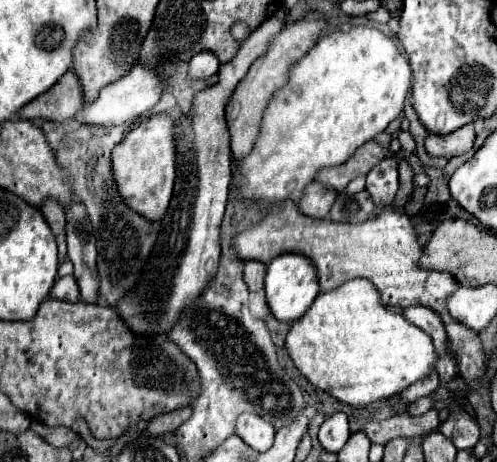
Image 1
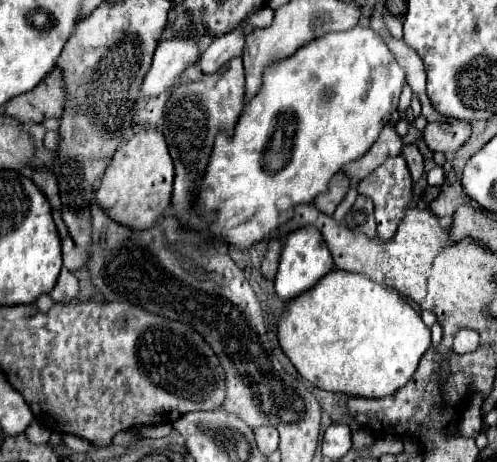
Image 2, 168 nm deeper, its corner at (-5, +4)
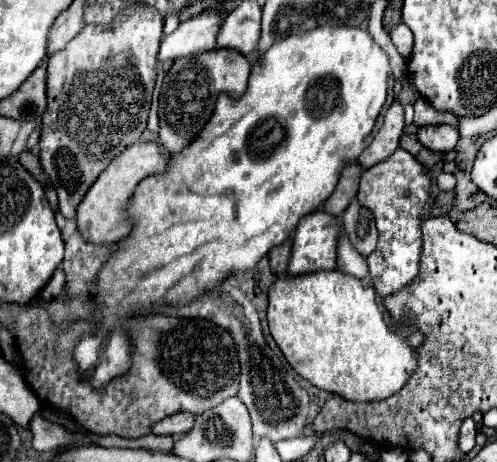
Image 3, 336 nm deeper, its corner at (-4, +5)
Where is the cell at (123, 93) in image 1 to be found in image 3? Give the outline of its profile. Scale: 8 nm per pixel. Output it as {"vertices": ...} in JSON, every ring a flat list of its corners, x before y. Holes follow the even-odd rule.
{"vertices":[[201,14,189,18,177,26,175,32,161,40,159,62,177,60,185,56,197,56,215,48,215,36,219,32,217,14]]}

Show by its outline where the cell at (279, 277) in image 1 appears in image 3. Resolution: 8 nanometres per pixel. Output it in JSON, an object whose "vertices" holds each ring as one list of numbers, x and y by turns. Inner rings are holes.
{"vertices":[[311,212,299,220,295,236,291,260,287,266,289,276,301,276,317,270,333,270,337,264,337,232,341,230,337,218,331,218,327,212]]}

